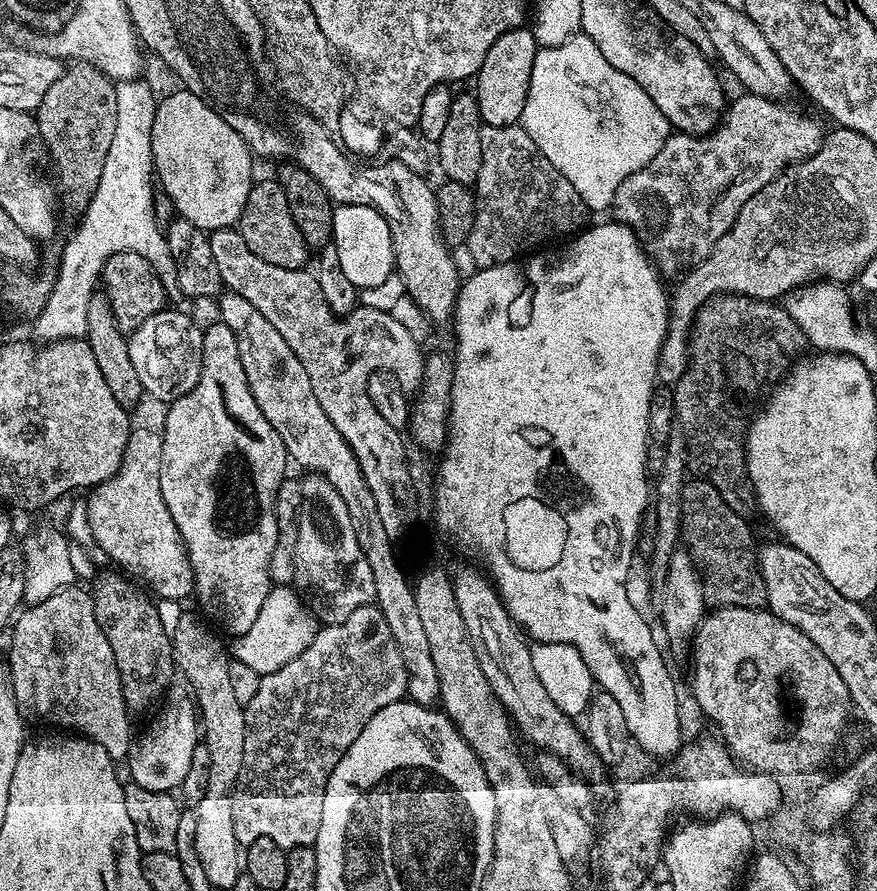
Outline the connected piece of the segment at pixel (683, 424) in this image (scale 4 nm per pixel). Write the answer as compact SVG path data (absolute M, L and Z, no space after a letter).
M717 294L706 301L692 319L688 368L670 392L674 416L684 438L687 467L691 471L693 468L696 471L693 473L699 479L710 482L710 486L722 494L730 510L741 514L748 514L751 508L755 509L757 502L756 491L752 489L748 477L748 424L740 409L740 396L758 391L767 380L779 381L782 374L787 373L790 362L803 357L804 348L809 347L798 322L790 318L787 307L775 308L776 306L771 300L753 300L751 296L735 294Z

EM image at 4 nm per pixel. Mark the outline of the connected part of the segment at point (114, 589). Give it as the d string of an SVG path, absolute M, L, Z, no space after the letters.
M116 575L120 576L104 576L97 582L96 588L91 589L92 601L98 626L102 626L102 634L106 634L106 642L110 642L114 650L114 662L122 678L126 706L129 713L137 714L146 711L173 687L172 672L174 674L177 671L177 664L169 629L159 617L149 593L137 587L127 575Z

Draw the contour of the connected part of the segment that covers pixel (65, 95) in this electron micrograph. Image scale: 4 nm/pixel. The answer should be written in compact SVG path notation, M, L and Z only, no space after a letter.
M76 62L71 67L60 75L50 90L46 90L34 115L47 155L56 163L59 195L76 214L82 214L88 209L94 190L98 190L102 166L114 142L114 126L118 126L118 94L113 80L93 64Z

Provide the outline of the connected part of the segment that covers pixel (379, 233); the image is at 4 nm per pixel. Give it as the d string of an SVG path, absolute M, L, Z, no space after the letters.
M336 204L332 210L332 243L338 250L338 260L346 278L357 290L379 286L394 274L396 255L390 226L386 218L371 204Z

